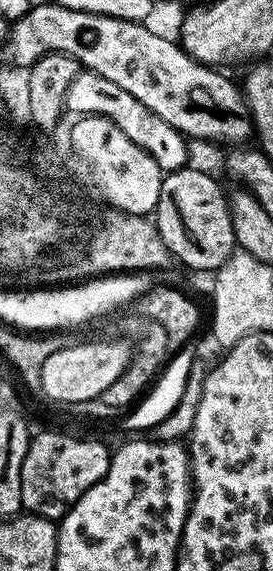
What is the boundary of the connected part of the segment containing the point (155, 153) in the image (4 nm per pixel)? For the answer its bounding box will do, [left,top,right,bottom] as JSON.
[66,69,189,173]

